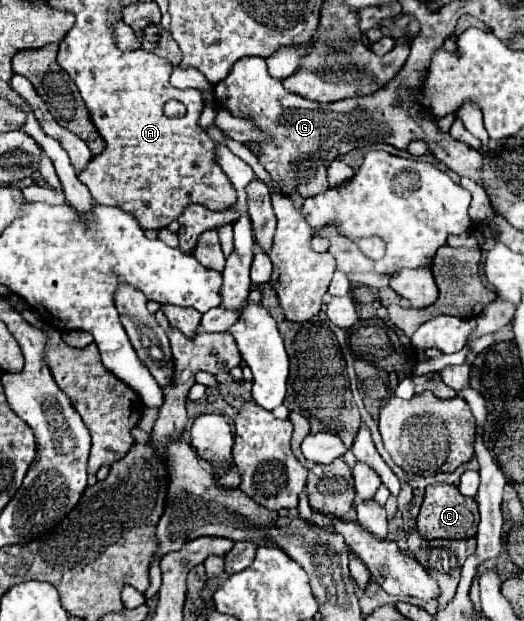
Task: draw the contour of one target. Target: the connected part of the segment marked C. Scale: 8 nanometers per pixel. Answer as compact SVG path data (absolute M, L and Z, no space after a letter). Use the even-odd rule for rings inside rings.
M434 483L426 487L426 497L418 515L418 531L426 539L470 539L476 537L478 505L474 499L464 497L454 485Z

